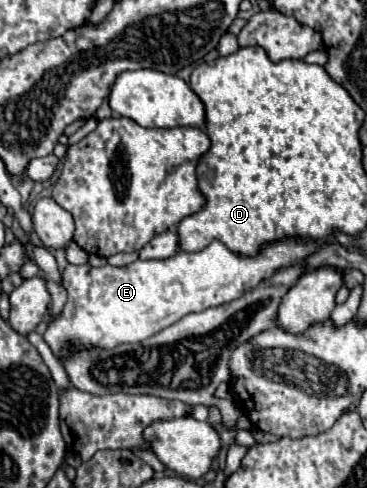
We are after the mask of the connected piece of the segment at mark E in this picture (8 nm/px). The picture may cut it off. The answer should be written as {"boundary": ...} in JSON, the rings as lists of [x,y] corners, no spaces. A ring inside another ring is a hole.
{"boundary":[[[283,239],[267,245],[257,257],[241,257],[231,253],[221,241],[213,241],[199,253],[177,251],[173,257],[161,261],[137,259],[123,267],[67,265],[63,269],[63,287],[69,297],[63,313],[47,325],[43,339],[59,361],[65,361],[75,351],[93,347],[113,349],[121,343],[145,341],[189,313],[233,301],[281,267],[303,263],[317,245]]]}

